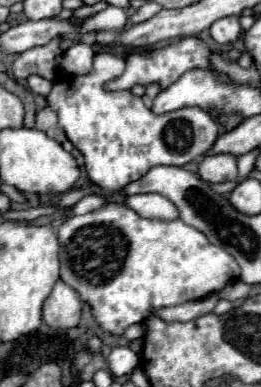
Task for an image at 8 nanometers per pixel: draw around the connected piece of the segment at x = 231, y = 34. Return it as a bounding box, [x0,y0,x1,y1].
[209,16,243,46]

